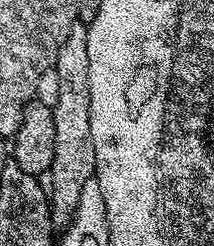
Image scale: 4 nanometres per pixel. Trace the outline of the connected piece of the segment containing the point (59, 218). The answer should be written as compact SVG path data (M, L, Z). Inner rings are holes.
M77 21L70 29L70 37L62 41L62 49L58 49L56 72L58 73L59 92L57 104L52 107L54 113L54 156L49 171L52 177L52 191L48 194L50 217L53 228L63 229L72 222L73 213L77 211L82 186L95 178L97 158L94 157L94 143L90 132L90 57L86 53L86 37L88 29Z

